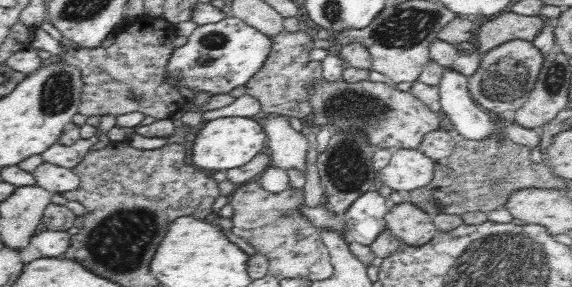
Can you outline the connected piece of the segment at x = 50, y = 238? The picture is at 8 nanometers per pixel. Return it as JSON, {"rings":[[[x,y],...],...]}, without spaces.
{"rings":[[[45,230],[39,235],[33,237],[33,241],[29,243],[27,249],[23,249],[23,263],[27,263],[29,259],[37,259],[37,257],[57,257],[61,253],[67,251],[70,244],[70,235],[66,231]]]}

